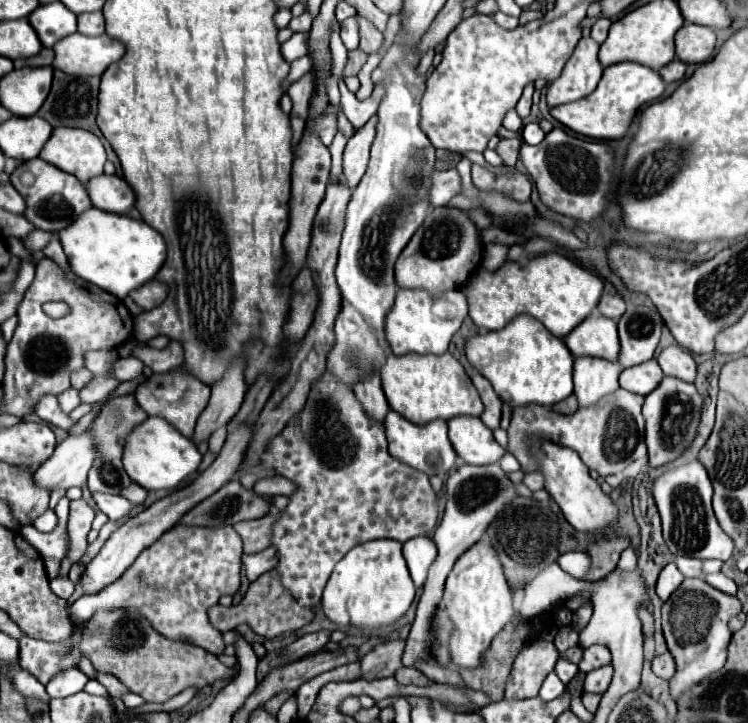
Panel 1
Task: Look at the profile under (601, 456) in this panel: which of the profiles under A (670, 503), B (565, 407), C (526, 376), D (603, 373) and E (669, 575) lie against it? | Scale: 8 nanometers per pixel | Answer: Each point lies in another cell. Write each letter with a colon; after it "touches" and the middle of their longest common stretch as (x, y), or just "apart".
A: apart
B: touches (563, 413)
C: touches (533, 404)
D: touches (600, 400)
E: apart

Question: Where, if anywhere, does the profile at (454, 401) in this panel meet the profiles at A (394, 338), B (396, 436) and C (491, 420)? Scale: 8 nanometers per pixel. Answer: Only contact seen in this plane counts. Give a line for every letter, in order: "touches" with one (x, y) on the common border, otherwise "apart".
A: touches (418, 353)
B: touches (416, 423)
C: touches (479, 395)

